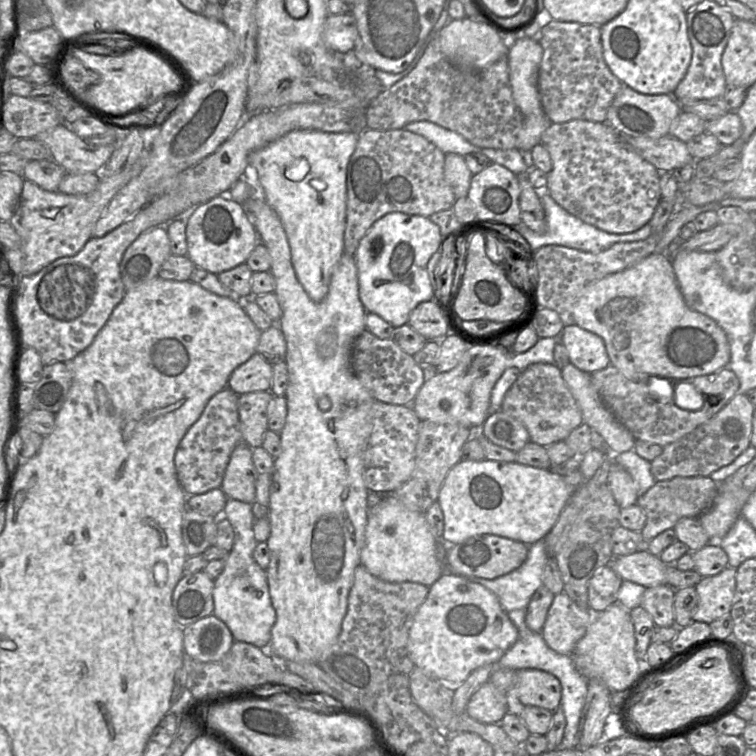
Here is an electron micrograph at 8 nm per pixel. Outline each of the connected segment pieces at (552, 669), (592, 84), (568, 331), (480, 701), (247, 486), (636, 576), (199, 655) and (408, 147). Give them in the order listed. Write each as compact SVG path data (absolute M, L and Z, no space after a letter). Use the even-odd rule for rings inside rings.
M526 609L507 612L509 619L518 629L518 639L497 662L496 668L507 668L512 670L537 669L554 675L560 682L562 693L560 708L566 718L566 727L562 742L556 748L558 750L573 749L578 745L578 728L581 712L585 704L588 692L588 680L576 668L571 655L559 654L548 647L542 633L533 632L525 622Z
M552 19L541 28L537 40L543 48L543 58L539 68L540 100L549 121L563 123L580 119L606 122L608 109L624 84L611 72L604 60L600 27Z
M575 324L564 326L559 343L566 348L569 362L583 372L592 374L610 365L603 339Z
M488 681L472 695L466 713L480 723L500 723L508 713L507 695Z
M244 441L233 450L220 489L228 499L253 504L258 472L252 461L252 448Z
M641 550L614 557L610 565L623 581L648 588L666 584L667 565L673 564L665 564L659 556L651 554L648 550Z
M213 614L182 628L184 654L199 662L220 662L234 643L229 628Z
M366 129L359 134L356 149L347 167L347 205L344 252L354 256L358 244L371 226L384 215L402 212L429 217L453 207L455 194L444 175L445 153L425 137L402 129L379 131Z

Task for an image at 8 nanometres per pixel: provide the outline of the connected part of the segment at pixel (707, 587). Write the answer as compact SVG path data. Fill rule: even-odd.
M727 566L716 575L702 577L695 586L698 604L693 621L710 624L730 613L736 586L736 568Z

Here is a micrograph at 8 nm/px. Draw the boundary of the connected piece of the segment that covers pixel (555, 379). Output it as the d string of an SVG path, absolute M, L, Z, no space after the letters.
M535 363L528 366L505 394L501 411L525 426L530 442L544 447L564 441L583 423L581 410L562 378L561 368L555 364Z

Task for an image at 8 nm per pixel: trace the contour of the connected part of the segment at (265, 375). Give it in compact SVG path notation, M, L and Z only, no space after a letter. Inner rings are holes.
M258 352L238 366L230 375L227 387L238 395L249 392L270 391L273 365Z

